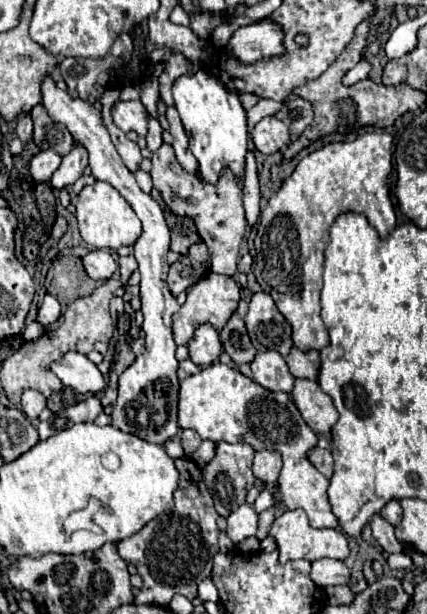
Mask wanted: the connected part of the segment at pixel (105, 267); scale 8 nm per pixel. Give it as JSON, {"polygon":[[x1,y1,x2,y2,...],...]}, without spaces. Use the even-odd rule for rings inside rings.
{"polygon":[[92,250,82,258,82,262,84,262,86,272,94,280,108,280,114,274,114,270,118,270,114,256,106,250]]}

